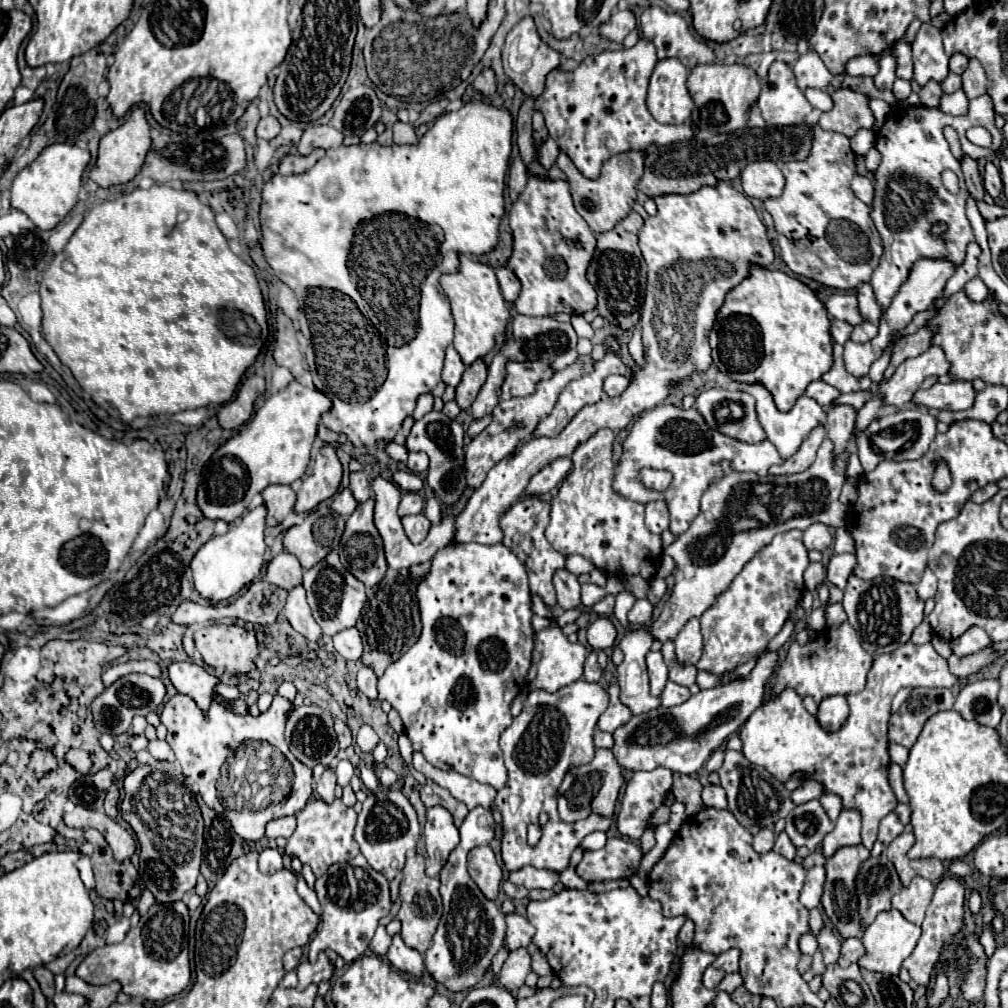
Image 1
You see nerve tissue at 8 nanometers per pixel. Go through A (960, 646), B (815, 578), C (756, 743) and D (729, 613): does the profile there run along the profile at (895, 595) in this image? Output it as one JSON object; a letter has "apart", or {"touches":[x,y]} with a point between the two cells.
{"A":"apart","B":"apart","C":{"touches":[893,650]},"D":"apart"}

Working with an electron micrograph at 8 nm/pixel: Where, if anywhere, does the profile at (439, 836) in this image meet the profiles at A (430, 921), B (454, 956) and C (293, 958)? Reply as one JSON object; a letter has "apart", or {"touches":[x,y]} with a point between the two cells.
{"A":{"touches":[425,868]},"B":{"touches":[452,850]},"C":"apart"}

